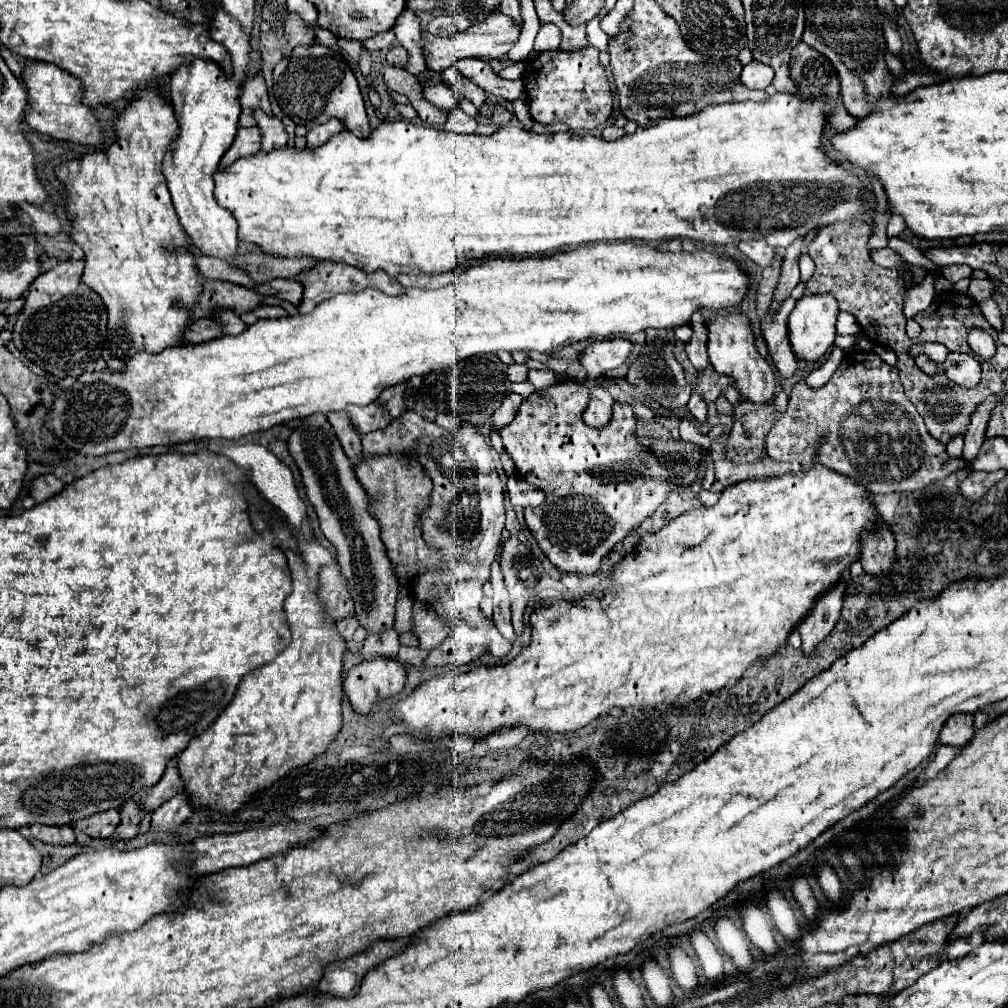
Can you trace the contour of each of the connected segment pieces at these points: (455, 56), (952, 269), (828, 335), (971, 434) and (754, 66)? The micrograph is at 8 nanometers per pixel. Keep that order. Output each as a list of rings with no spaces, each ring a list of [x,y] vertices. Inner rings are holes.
[[[492,13],[486,21],[474,23],[466,31],[456,33],[452,37],[436,37],[436,35],[430,35],[428,31],[422,31],[422,37],[426,39],[422,55],[424,55],[424,61],[426,61],[428,69],[442,73],[450,65],[454,65],[456,61],[466,59],[466,57],[488,57],[488,59],[502,57],[518,41],[518,35],[520,35],[518,25],[510,17],[506,17],[504,13]]]
[[[948,265],[942,269],[942,275],[950,281],[950,283],[958,283],[960,279],[966,279],[972,275],[972,269],[968,265]]]
[[[804,295],[788,317],[788,341],[792,351],[802,361],[818,361],[834,343],[838,303],[832,295]]]
[[[1000,395],[988,397],[986,403],[978,409],[978,413],[972,415],[970,425],[968,425],[968,431],[966,431],[966,437],[964,437],[964,451],[962,451],[962,459],[964,459],[964,461],[972,463],[974,457],[978,455],[980,445],[984,443],[984,431],[986,431],[986,423],[988,423],[990,409],[994,409],[1000,399],[1002,399]]]
[[[752,61],[742,69],[740,81],[744,87],[748,89],[766,89],[774,79],[774,71],[772,67],[760,63],[760,61]]]

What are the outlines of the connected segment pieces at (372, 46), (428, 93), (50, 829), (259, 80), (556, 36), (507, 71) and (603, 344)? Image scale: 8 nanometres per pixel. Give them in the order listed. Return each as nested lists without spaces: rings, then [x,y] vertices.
[[[386,31],[378,33],[374,37],[367,39],[363,42],[364,47],[368,47],[369,51],[375,51],[384,49],[384,47],[390,47],[395,42],[396,36],[392,31]]]
[[[444,84],[424,87],[423,95],[430,103],[434,103],[436,107],[444,107],[448,111],[452,111],[458,105],[454,91]]]
[[[32,825],[32,837],[42,841],[42,843],[48,843],[48,845],[72,845],[76,841],[76,835],[74,835],[74,829],[70,825]]]
[[[256,73],[254,77],[250,77],[250,79],[244,83],[244,93],[242,93],[240,103],[242,103],[242,107],[246,107],[246,109],[264,109],[264,111],[272,113],[272,111],[270,111],[268,91],[266,91],[266,83],[264,83],[262,73]]]
[[[542,23],[540,27],[540,35],[542,37],[542,51],[554,51],[560,45],[560,29],[552,23]]]
[[[518,62],[506,67],[499,72],[499,75],[508,80],[519,80],[523,78],[526,69],[527,65],[525,62]]]
[[[604,339],[604,341],[596,341],[592,345],[588,345],[580,355],[578,361],[582,363],[582,367],[586,369],[590,379],[598,379],[602,375],[606,375],[608,371],[620,367],[630,351],[632,351],[632,343],[626,339]]]

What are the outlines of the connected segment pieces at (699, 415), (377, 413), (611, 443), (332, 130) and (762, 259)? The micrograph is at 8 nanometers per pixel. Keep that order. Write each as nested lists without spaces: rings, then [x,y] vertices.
[[[692,393],[690,401],[688,401],[688,411],[694,415],[694,419],[696,419],[698,423],[704,423],[704,421],[706,421],[708,405],[706,405],[706,401],[700,397],[700,393]]]
[[[370,403],[368,407],[346,407],[346,413],[350,413],[350,419],[360,435],[378,431],[390,425],[388,413],[384,413],[384,409],[380,409],[380,405],[376,403]]]
[[[560,381],[548,389],[542,389],[542,391],[534,391],[528,399],[522,401],[516,417],[512,423],[508,423],[506,427],[500,429],[500,437],[502,437],[502,443],[504,443],[504,449],[506,453],[512,457],[514,461],[514,467],[516,467],[516,475],[528,483],[532,483],[534,487],[542,489],[546,493],[546,501],[540,505],[540,507],[526,507],[524,509],[524,517],[526,517],[526,525],[532,533],[532,537],[538,541],[540,549],[546,553],[546,557],[550,559],[552,565],[556,565],[556,569],[560,569],[562,573],[576,573],[576,575],[594,575],[600,567],[602,567],[602,559],[614,549],[614,545],[618,541],[622,541],[636,525],[640,525],[646,517],[650,517],[656,507],[666,499],[668,491],[670,491],[670,477],[668,477],[668,471],[666,467],[662,465],[662,459],[656,457],[652,451],[646,451],[640,443],[626,443],[628,437],[632,437],[634,433],[624,433],[624,431],[598,431],[598,429],[590,429],[590,425],[584,425],[582,421],[582,413],[584,409],[588,407],[588,401],[590,401],[590,387],[588,385],[582,385],[582,383],[576,383],[576,381]]]
[[[336,119],[312,127],[312,129],[308,131],[308,135],[306,135],[306,139],[308,139],[308,147],[312,149],[312,147],[320,147],[320,145],[324,145],[332,135],[340,133],[342,129],[344,129],[344,123],[340,123],[340,121],[336,121]]]
[[[754,239],[752,241],[742,241],[738,247],[746,257],[750,257],[760,267],[770,265],[772,259],[774,259],[774,249],[766,241],[754,241]]]

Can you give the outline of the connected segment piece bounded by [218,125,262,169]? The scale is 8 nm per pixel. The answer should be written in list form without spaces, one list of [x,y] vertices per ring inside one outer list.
[[[256,125],[250,127],[250,129],[238,129],[238,135],[236,135],[232,147],[226,151],[226,155],[222,157],[222,161],[220,161],[218,167],[226,169],[236,159],[258,153],[260,151],[260,143],[262,143],[262,133],[260,133],[260,129]]]

